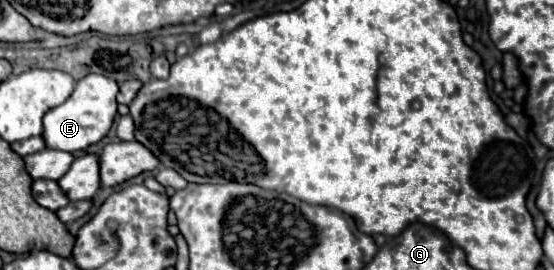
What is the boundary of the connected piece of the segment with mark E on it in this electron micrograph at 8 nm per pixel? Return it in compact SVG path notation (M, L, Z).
M87 75L81 81L77 81L75 91L71 97L61 103L55 109L49 109L43 117L43 139L49 149L57 151L67 151L67 153L77 153L85 151L89 145L99 143L107 131L113 125L113 117L117 113L117 97L119 85L113 79L107 79L105 75Z

